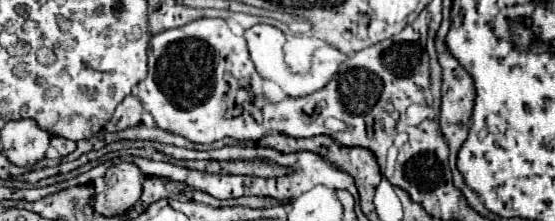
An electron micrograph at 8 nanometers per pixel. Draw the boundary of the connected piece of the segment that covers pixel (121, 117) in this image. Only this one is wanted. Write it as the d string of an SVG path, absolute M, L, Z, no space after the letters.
M127 95L127 97L117 105L117 109L115 109L113 117L107 121L105 129L107 129L107 131L121 131L121 129L139 125L139 123L141 123L141 113L143 113L141 101L139 101L135 95Z

